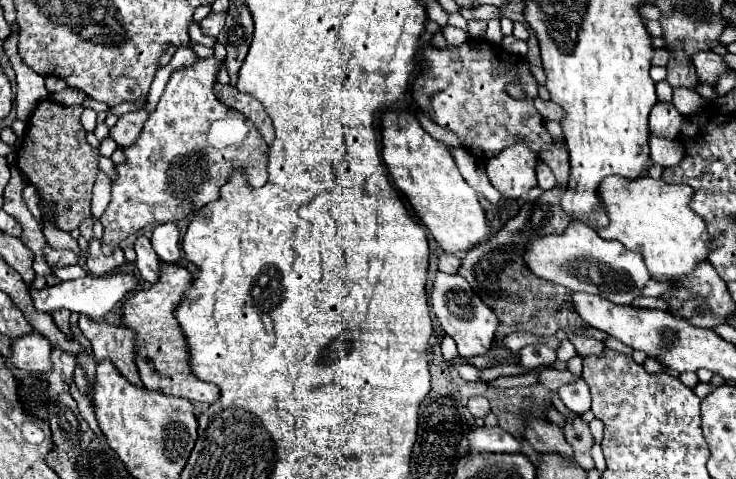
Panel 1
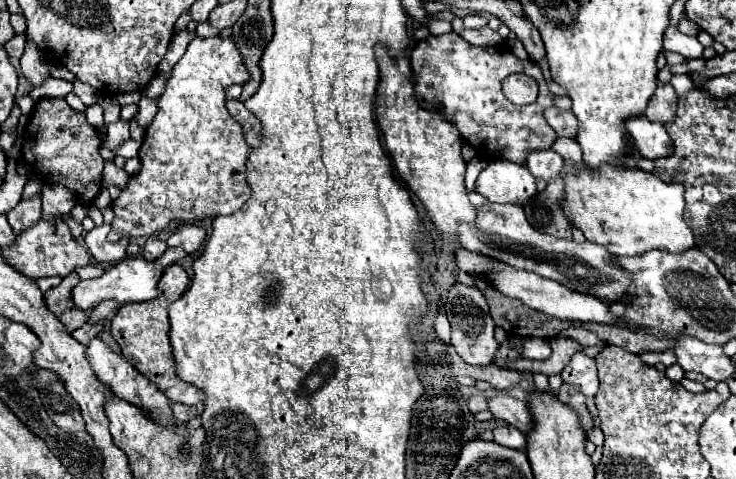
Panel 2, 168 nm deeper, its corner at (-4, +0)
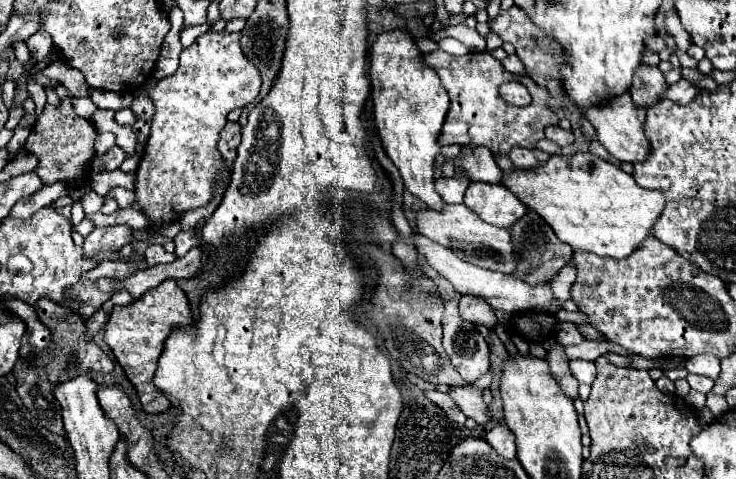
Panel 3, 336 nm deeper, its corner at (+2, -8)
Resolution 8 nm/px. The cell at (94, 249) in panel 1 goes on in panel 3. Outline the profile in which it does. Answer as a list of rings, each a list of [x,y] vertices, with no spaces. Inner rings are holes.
[[[95,226],[95,230],[85,238],[83,250],[87,256],[99,256],[105,252],[117,252],[133,238],[131,226]]]

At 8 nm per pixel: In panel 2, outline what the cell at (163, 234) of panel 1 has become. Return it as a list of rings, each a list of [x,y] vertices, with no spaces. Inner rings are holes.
[[[181,224],[173,230],[173,234],[167,240],[169,248],[183,248],[187,254],[195,252],[205,238],[205,230],[193,224]]]

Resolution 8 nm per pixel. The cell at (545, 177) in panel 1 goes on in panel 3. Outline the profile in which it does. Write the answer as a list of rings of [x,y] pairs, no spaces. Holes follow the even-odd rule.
[[[513,148],[509,152],[509,158],[515,168],[535,168],[549,160],[549,154],[539,148]]]

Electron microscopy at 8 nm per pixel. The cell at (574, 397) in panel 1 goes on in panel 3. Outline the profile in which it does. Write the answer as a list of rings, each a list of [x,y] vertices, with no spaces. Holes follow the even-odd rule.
[[[571,360],[571,372],[583,384],[591,384],[595,380],[595,364],[593,362]]]

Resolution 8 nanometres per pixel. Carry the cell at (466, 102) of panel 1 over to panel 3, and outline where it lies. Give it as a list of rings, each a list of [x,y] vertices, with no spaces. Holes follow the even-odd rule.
[[[443,50],[425,54],[425,62],[437,70],[441,76],[441,82],[445,90],[449,92],[451,98],[451,108],[447,112],[447,120],[441,130],[441,146],[487,146],[491,152],[501,152],[509,154],[513,146],[525,146],[525,148],[535,148],[537,140],[545,138],[543,130],[547,126],[553,126],[559,122],[555,112],[547,108],[547,98],[549,92],[529,80],[529,76],[515,76],[503,68],[503,64],[493,58],[489,52],[469,52],[463,56],[453,56]],[[505,82],[521,82],[529,88],[529,94],[533,96],[531,106],[511,106],[505,102],[499,94],[499,86]]]

